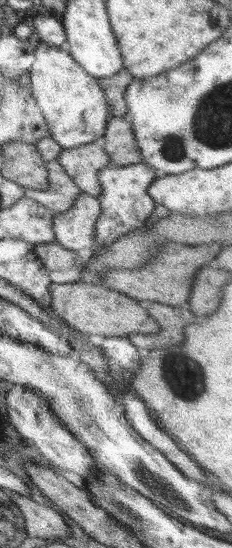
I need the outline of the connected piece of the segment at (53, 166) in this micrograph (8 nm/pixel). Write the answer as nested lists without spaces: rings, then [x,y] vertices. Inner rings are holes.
[[[57,160],[47,161],[48,187],[43,190],[24,188],[24,197],[33,199],[54,213],[62,213],[71,208],[74,200],[82,193],[64,172]]]

